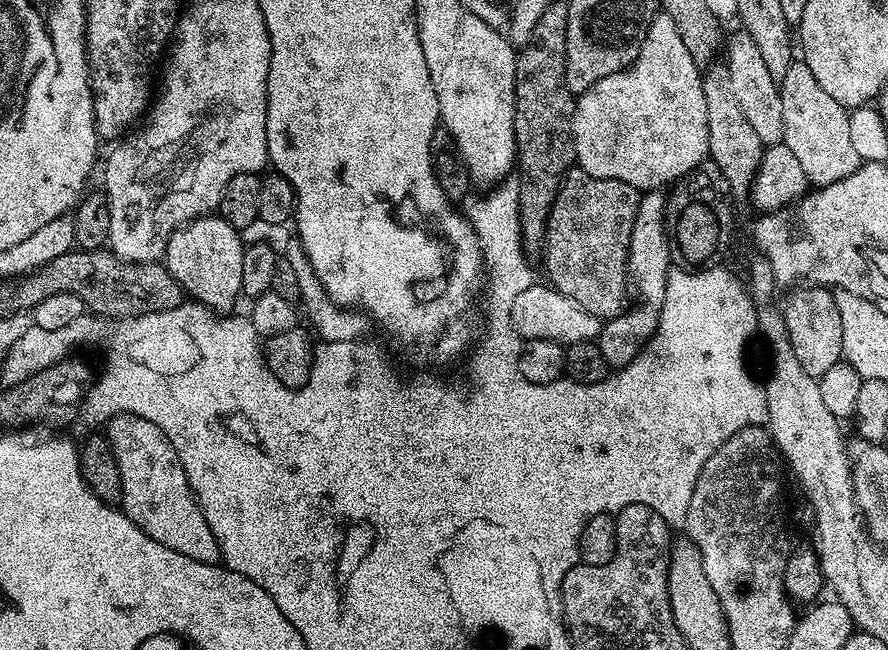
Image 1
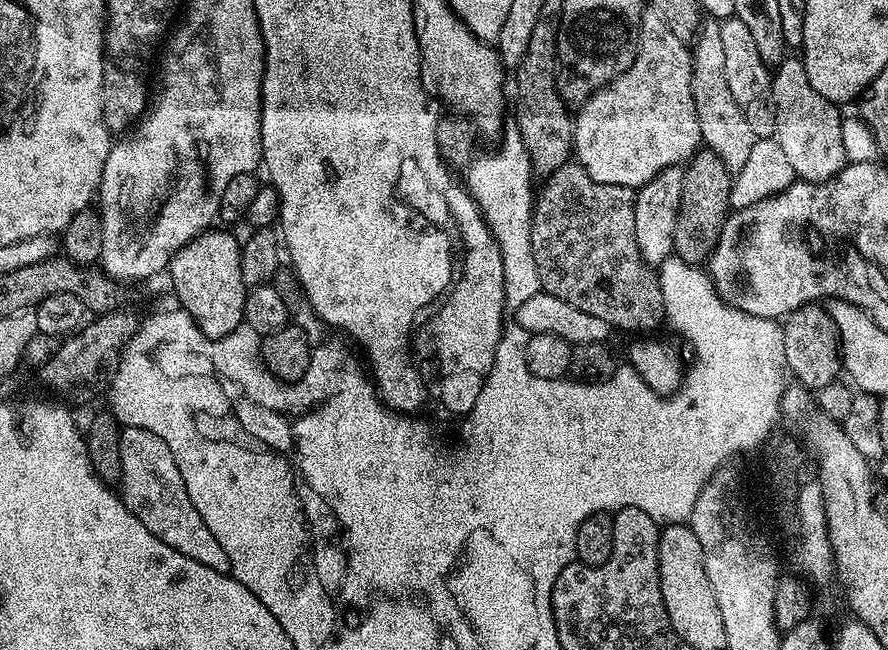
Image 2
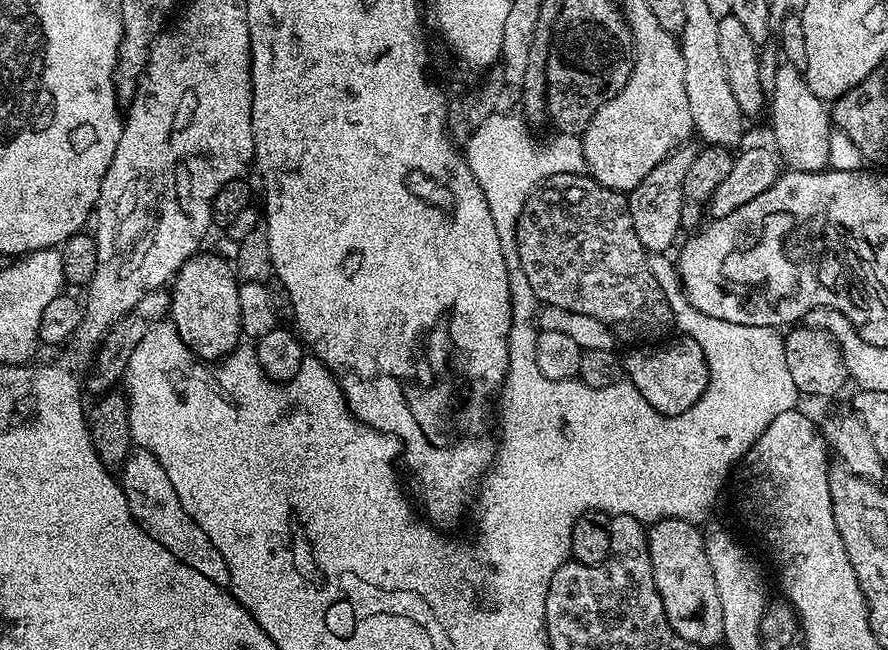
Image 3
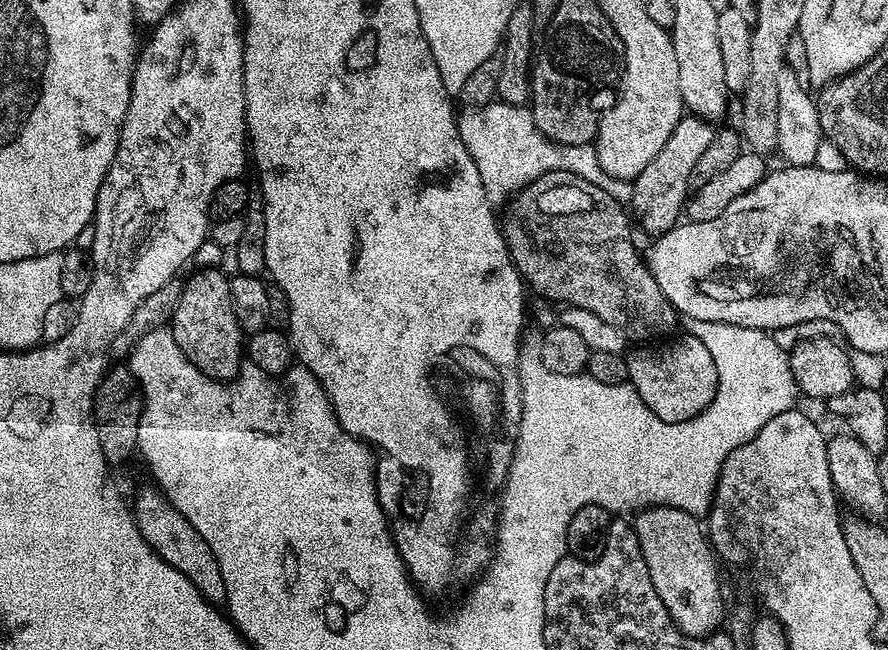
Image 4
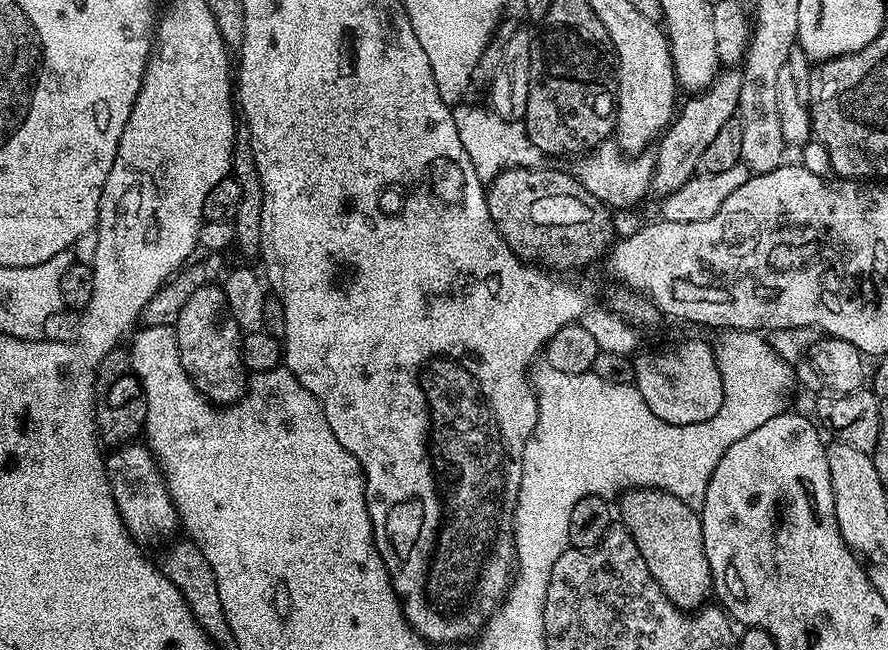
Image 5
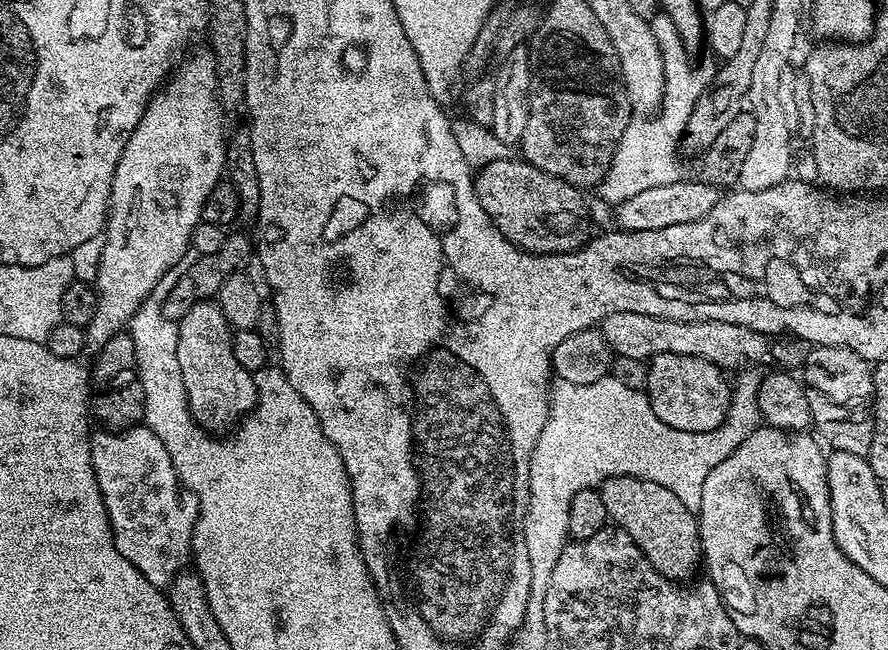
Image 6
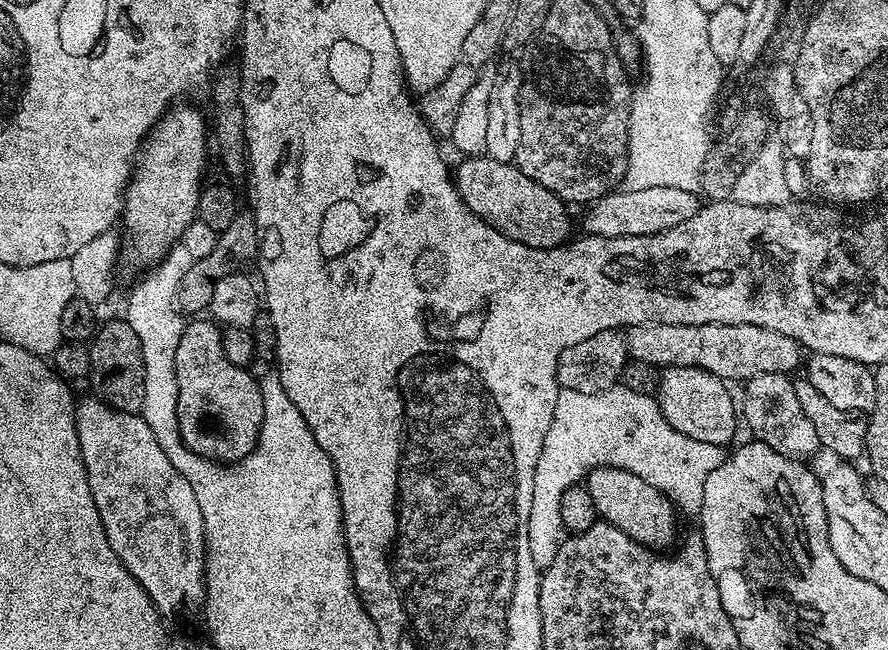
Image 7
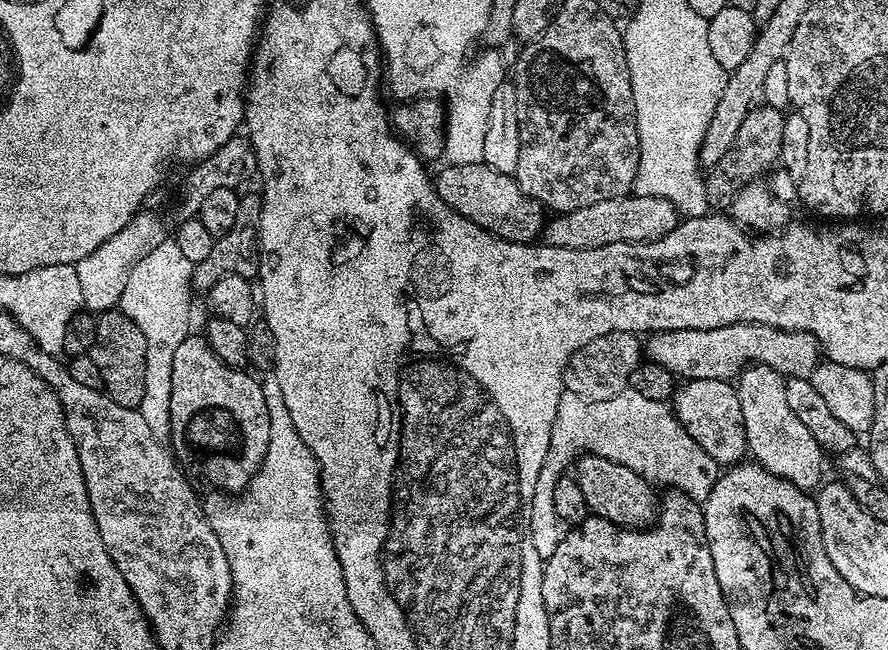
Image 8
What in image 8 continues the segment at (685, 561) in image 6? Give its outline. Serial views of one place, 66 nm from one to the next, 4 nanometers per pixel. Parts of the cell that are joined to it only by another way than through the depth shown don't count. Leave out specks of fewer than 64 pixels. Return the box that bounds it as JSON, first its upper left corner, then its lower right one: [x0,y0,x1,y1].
[574,454,658,528]

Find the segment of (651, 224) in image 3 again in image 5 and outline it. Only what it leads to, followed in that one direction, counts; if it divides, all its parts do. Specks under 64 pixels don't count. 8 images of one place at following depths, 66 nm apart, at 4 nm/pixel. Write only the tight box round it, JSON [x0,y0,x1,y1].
[651,66,742,198]

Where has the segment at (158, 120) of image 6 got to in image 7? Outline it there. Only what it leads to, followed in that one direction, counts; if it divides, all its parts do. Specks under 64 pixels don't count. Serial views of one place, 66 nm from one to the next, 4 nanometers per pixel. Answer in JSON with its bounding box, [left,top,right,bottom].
[122,107,210,266]

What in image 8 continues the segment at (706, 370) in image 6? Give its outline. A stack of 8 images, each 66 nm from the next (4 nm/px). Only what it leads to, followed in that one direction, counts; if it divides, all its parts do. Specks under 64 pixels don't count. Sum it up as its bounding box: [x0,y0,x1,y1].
[672,379,748,466]

